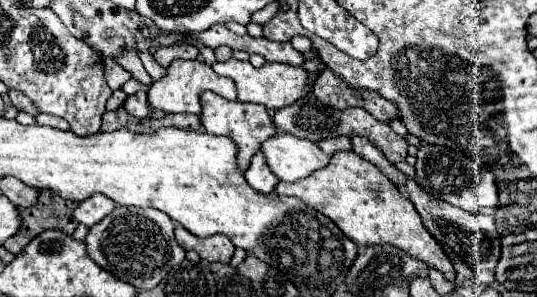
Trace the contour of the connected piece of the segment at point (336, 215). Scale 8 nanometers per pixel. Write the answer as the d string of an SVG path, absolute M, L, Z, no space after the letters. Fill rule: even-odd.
M340 152L332 156L332 162L302 178L294 184L280 182L276 186L276 194L280 196L296 196L304 200L318 212L324 212L346 238L356 242L358 246L376 246L376 244L392 244L404 250L408 256L426 262L428 266L440 270L446 280L454 280L456 272L452 262L442 252L440 244L430 236L430 232L420 222L420 216L414 204L400 194L400 190L370 162L360 158L354 152Z

